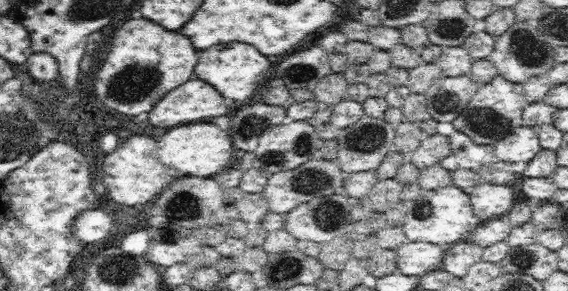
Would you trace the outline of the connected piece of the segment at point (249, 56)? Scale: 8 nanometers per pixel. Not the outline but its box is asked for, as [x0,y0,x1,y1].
[194,43,270,101]

